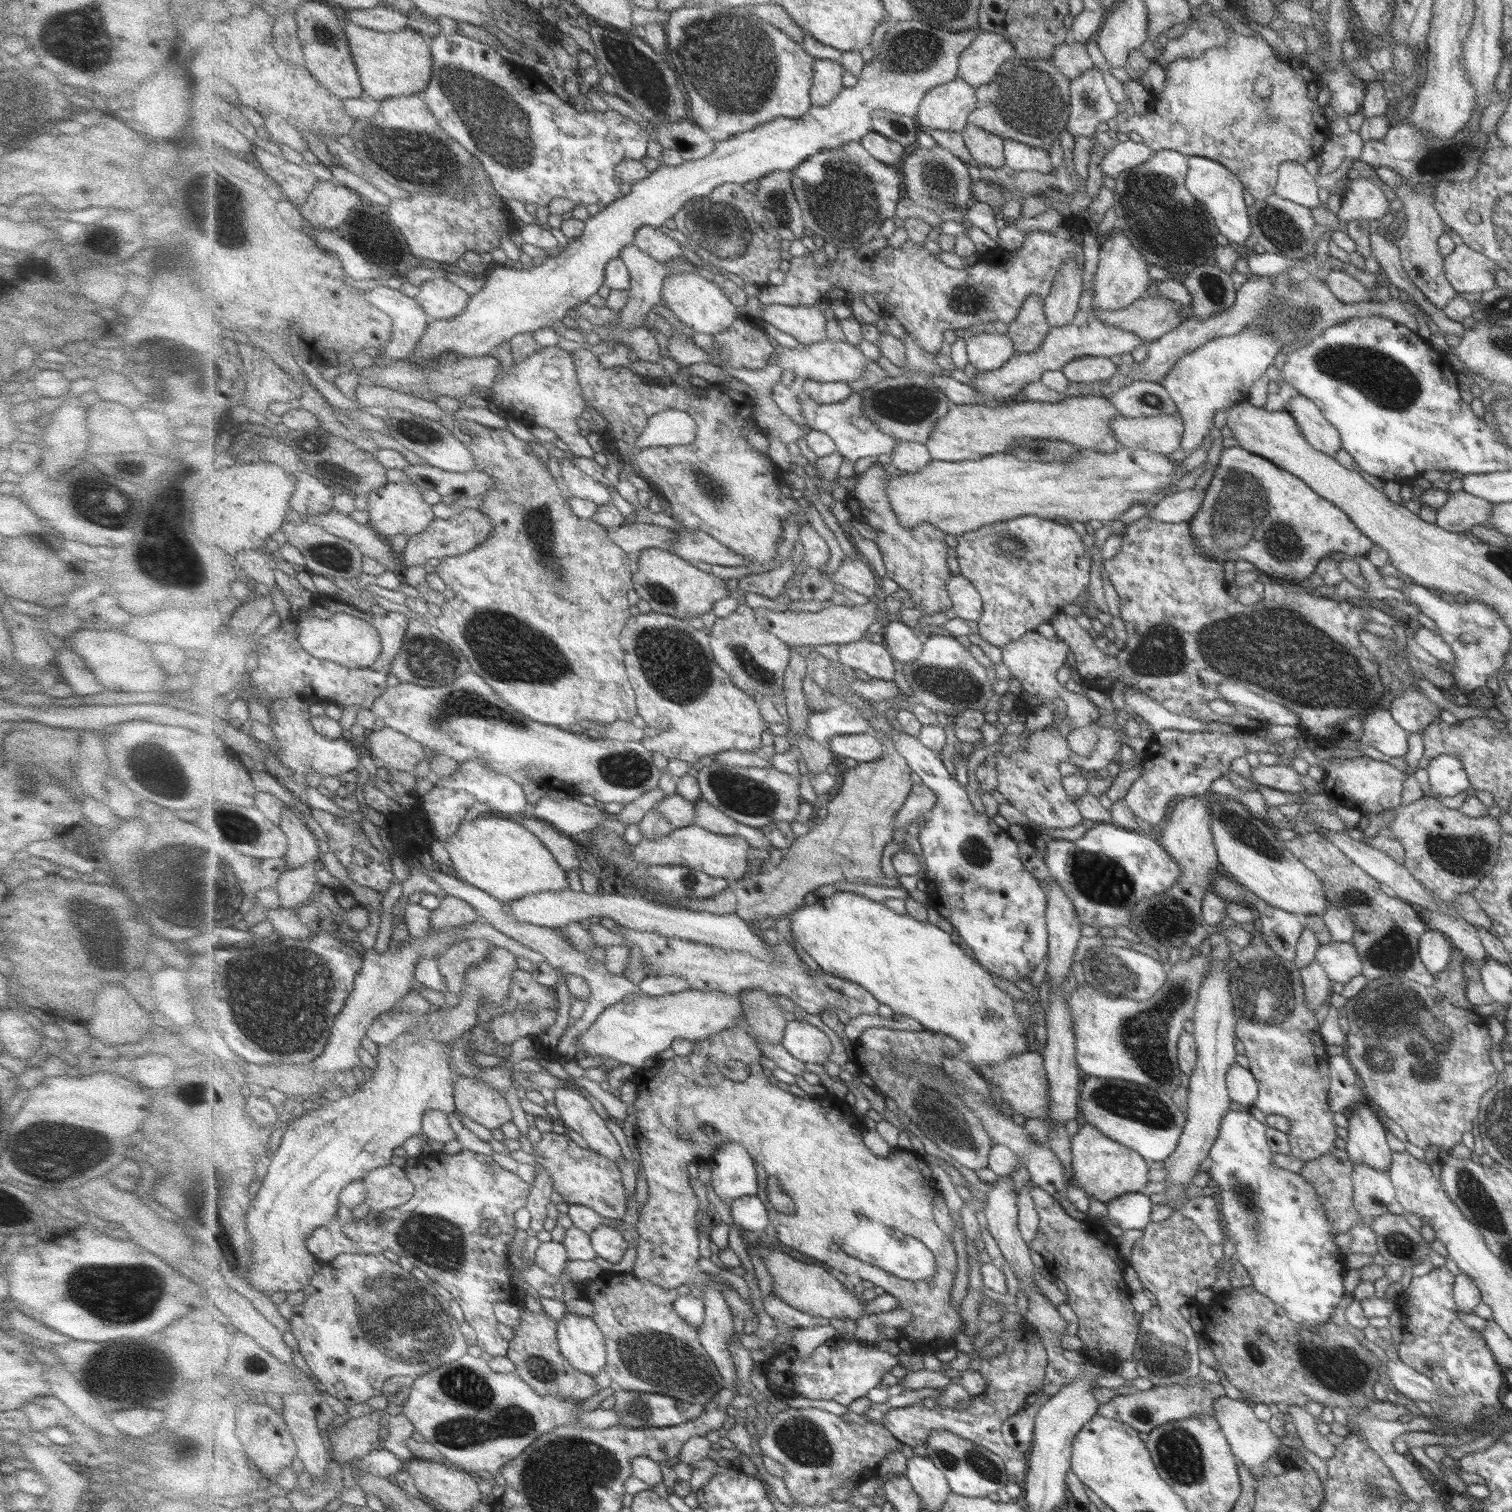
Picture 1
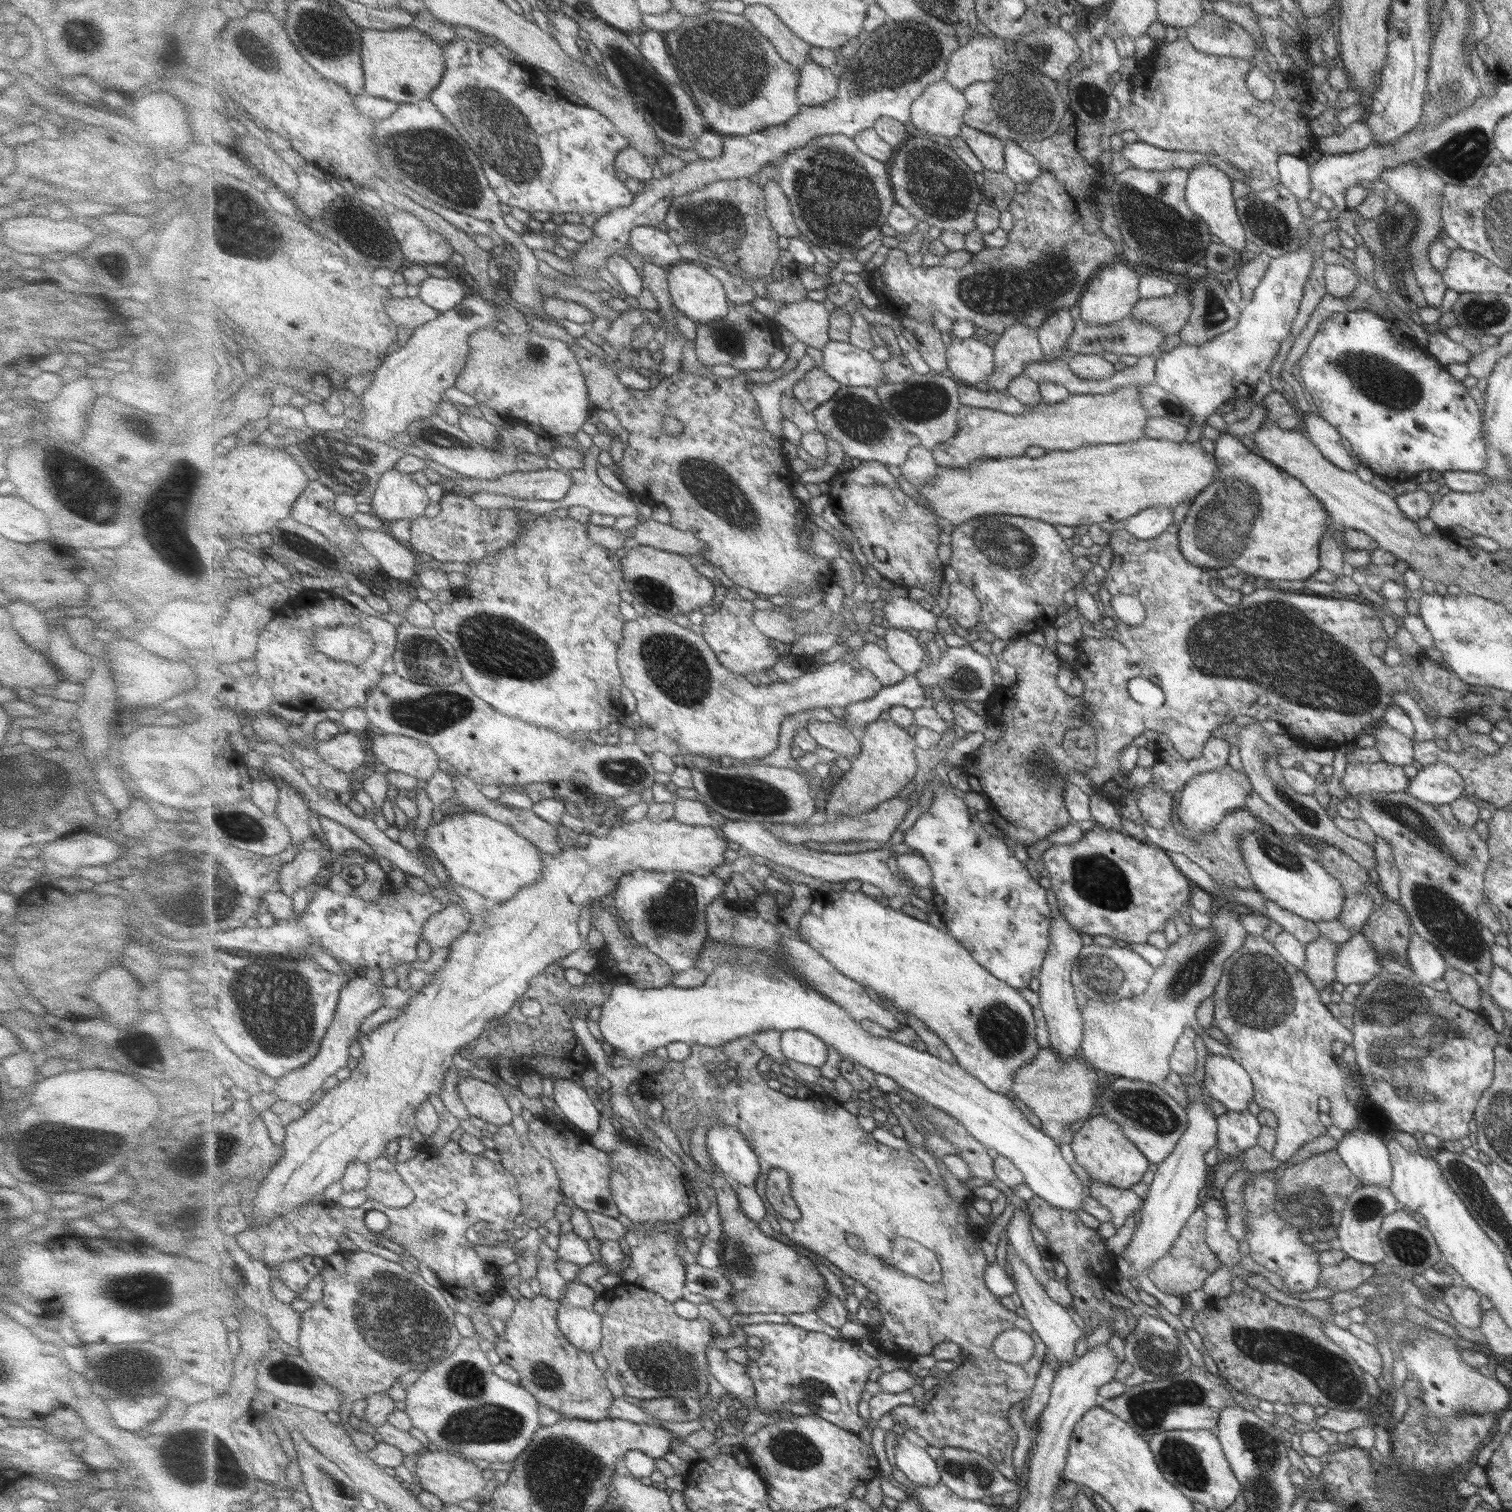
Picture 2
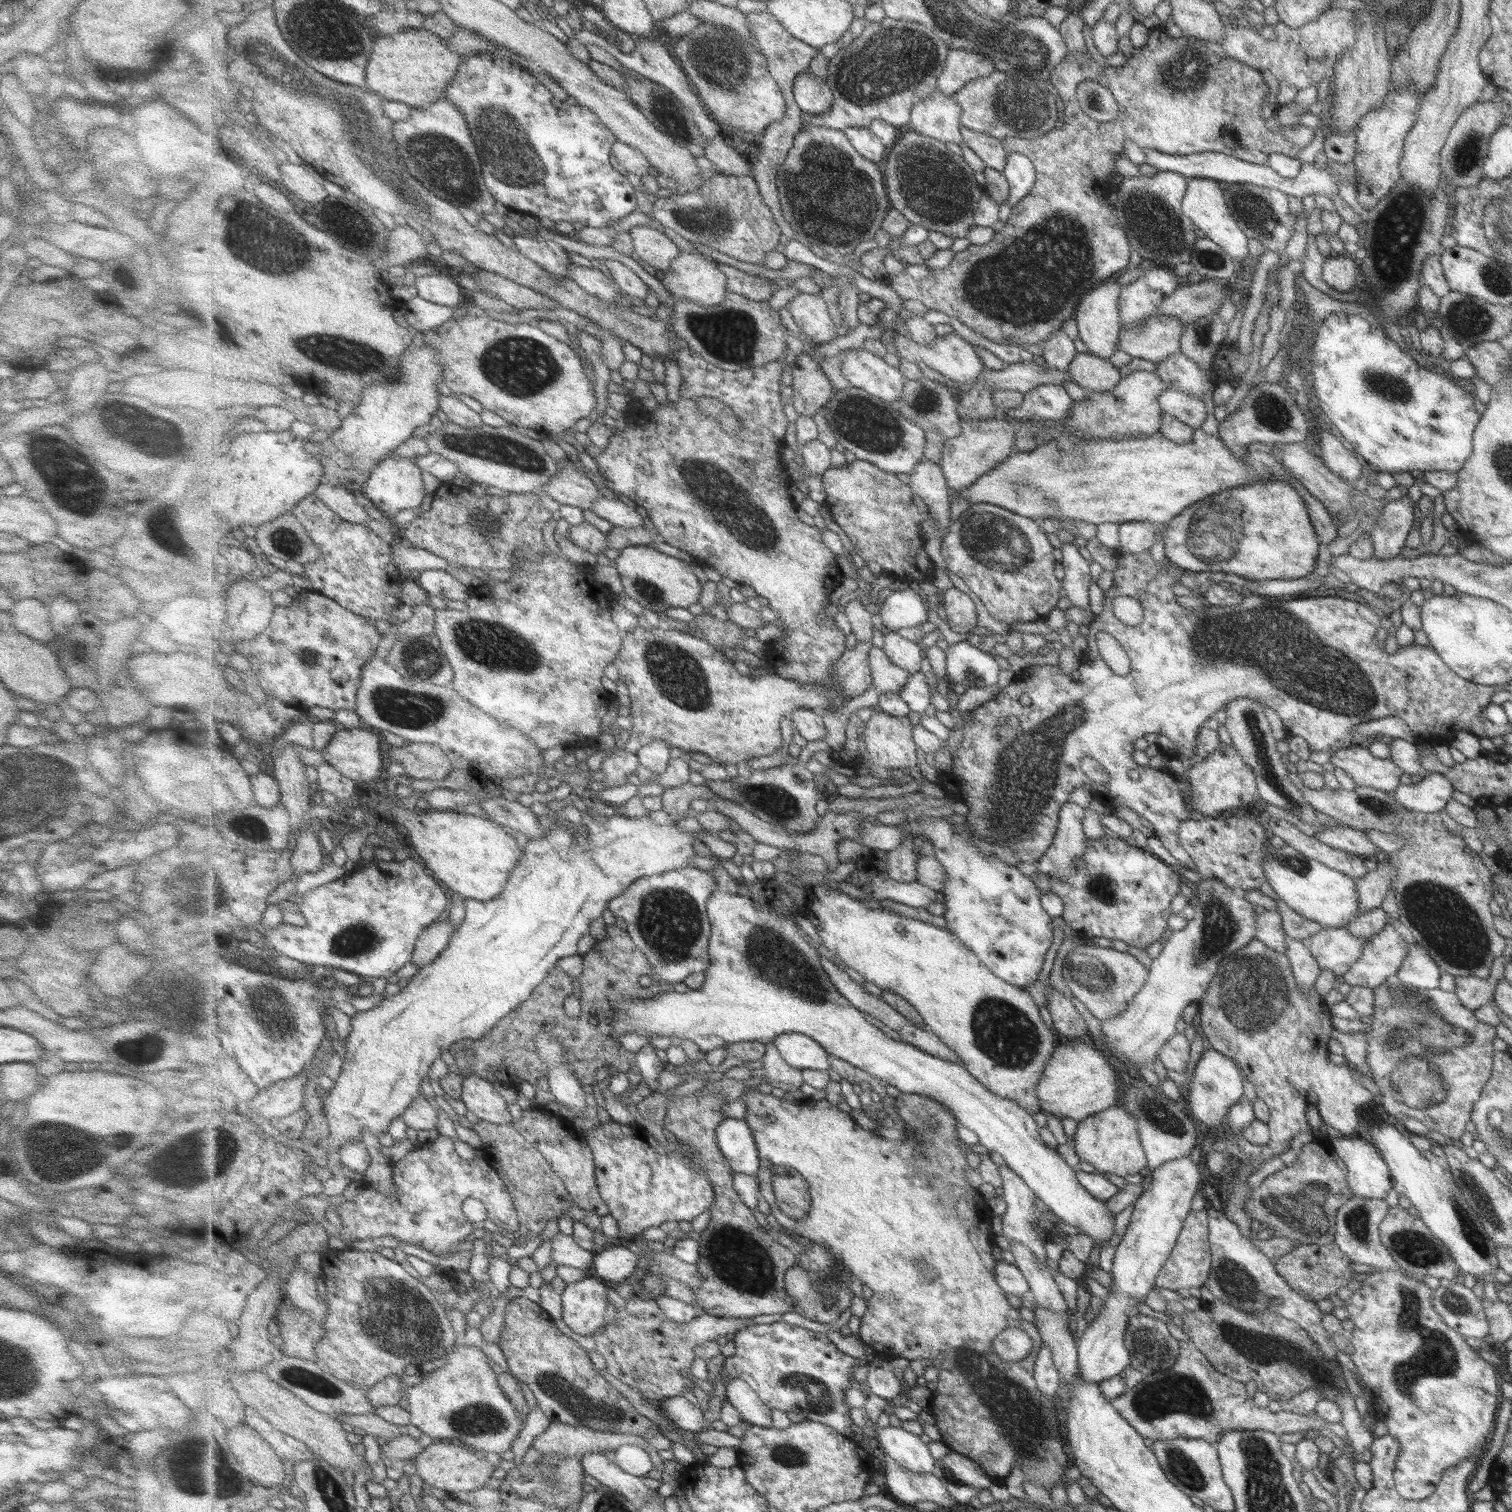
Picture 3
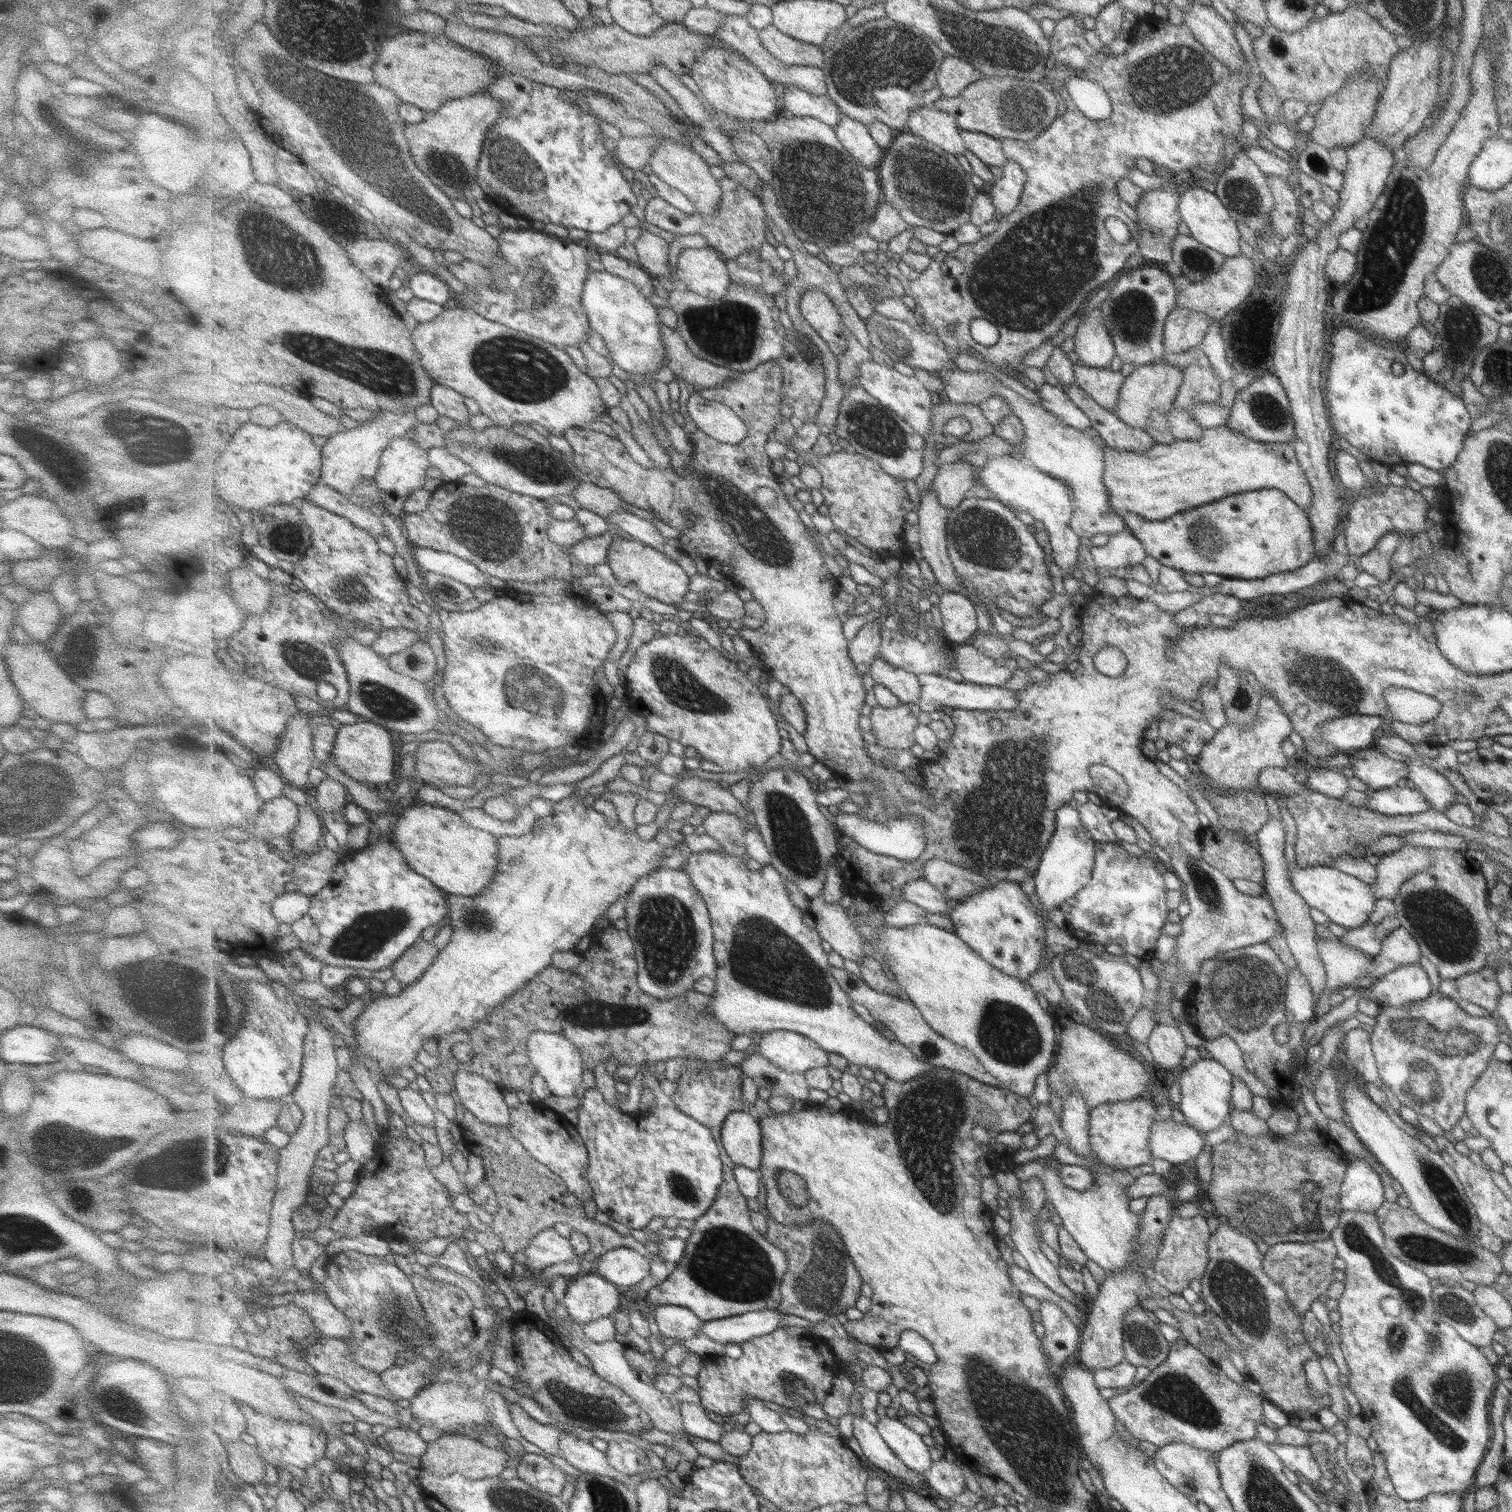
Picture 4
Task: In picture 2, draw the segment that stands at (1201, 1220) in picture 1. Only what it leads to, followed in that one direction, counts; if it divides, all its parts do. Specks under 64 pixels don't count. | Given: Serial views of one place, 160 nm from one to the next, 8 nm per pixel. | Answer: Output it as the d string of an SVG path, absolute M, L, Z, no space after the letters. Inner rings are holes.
M1217 1198L1199 1202L1198 1208L1205 1217L1204 1241L1218 1261L1236 1274L1231 1281L1231 1294L1240 1293L1247 1288L1244 1280L1248 1272L1236 1266L1243 1254L1237 1250L1238 1242L1227 1233L1225 1210Z

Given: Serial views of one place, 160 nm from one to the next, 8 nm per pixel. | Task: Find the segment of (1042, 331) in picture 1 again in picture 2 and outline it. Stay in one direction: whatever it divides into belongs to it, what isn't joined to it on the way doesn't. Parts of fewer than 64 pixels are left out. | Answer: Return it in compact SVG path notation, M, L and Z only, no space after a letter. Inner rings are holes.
M1021 323L1010 326L1003 335L1000 335L1000 339L994 343L994 351L996 358L995 370L987 380L987 383L993 388L991 391L1007 389L1014 378L1024 374L1026 364L1040 362L1045 355L1038 337L1038 330Z

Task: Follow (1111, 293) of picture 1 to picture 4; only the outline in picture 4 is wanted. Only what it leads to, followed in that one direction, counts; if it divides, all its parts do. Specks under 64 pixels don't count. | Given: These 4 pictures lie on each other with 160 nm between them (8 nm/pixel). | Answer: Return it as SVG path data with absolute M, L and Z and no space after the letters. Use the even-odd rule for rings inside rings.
M1100 307L1091 309L1081 317L1074 336L1075 352L1079 361L1095 368L1108 368L1115 356L1115 346L1108 335L1104 312Z

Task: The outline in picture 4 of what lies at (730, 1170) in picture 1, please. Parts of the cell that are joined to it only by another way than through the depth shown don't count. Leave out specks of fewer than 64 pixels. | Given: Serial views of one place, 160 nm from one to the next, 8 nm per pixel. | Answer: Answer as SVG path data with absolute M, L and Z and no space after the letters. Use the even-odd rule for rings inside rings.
M740 1111L729 1115L722 1129L722 1142L736 1167L761 1169L763 1126L754 1113Z

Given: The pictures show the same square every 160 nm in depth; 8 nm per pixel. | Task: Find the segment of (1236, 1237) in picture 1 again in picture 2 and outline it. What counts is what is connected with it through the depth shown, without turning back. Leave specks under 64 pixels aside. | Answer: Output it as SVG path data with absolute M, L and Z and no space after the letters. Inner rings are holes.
M1248 1110L1227 1111L1215 1118L1215 1124L1216 1149L1220 1161L1233 1161L1256 1145L1260 1125L1257 1118ZM1249 1173L1242 1182L1242 1203L1245 1209L1244 1241L1249 1246L1249 1256L1253 1262L1263 1266L1281 1278L1283 1286L1289 1294L1311 1292L1318 1285L1320 1266L1315 1256L1315 1249L1310 1244L1299 1239L1299 1231L1283 1218L1279 1218L1273 1202L1275 1202L1275 1186L1278 1183L1278 1173Z

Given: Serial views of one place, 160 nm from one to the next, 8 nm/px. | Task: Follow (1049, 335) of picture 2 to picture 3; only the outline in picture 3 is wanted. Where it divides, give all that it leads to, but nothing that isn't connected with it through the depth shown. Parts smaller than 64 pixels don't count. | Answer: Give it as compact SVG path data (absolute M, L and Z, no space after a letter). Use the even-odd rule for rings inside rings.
M1057 329L1043 343L1043 355L1046 364L1060 371L1069 371L1073 359L1078 355L1075 339L1069 338L1065 330Z

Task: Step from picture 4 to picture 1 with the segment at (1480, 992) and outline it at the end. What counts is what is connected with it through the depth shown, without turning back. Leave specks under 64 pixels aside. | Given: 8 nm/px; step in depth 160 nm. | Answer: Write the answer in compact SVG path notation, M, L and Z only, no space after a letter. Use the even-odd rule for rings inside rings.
M1446 969L1432 975L1432 987L1447 999L1453 1006L1472 1010L1472 1004L1465 996L1466 978L1461 976L1459 970L1453 970L1448 974Z

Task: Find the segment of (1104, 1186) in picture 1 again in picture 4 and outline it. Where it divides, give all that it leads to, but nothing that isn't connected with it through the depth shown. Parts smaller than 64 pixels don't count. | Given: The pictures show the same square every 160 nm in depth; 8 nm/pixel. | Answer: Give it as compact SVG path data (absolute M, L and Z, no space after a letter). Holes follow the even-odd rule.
M1147 1100L1117 1102L1091 1109L1091 1149L1095 1157L1108 1168L1123 1170L1147 1165L1151 1160L1150 1130L1153 1106Z

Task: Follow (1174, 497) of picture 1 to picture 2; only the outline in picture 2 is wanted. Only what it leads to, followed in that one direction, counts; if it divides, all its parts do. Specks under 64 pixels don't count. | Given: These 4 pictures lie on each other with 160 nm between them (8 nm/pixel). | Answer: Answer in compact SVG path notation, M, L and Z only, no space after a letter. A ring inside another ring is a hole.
M1155 505L1134 514L1133 517L1127 517L1124 520L1123 529L1140 539L1153 538L1171 524L1172 514L1173 508Z

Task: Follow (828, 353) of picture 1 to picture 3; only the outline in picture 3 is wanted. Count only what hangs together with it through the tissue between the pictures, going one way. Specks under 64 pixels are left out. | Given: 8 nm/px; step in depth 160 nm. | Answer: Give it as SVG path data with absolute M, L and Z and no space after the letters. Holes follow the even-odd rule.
M864 348L841 354L840 370L849 386L863 389L892 405L899 402L906 383L899 367Z

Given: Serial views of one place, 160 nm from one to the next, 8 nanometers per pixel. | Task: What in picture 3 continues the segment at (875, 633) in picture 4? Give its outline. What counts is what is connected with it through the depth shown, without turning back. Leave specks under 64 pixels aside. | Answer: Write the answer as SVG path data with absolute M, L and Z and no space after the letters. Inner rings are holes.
M663 625L658 626L657 628L652 628L651 630L643 630L640 626L635 628L635 630L631 630L631 632L627 632L624 638L623 647L621 653L619 653L619 657L616 658L613 664L617 666L619 669L620 680L625 683L628 689L628 694L631 700L631 721L632 721L632 729L630 730L629 740L620 745L625 752L629 752L629 754L635 754L639 752L639 750L647 744L651 744L651 742L655 740L663 740L665 743L669 744L671 749L678 748L681 752L687 752L689 754L692 753L702 753L707 755L709 759L712 760L713 763L717 763L719 765L725 764L739 764L739 762L753 760L753 758L763 758L765 756L773 755L774 752L777 752L779 748L781 748L781 744L783 742L779 742L779 720L783 720L787 714L792 714L796 710L800 708L818 711L822 713L825 710L828 710L828 706L834 702L834 700L838 700L838 702L847 702L848 700L853 700L853 698L857 698L857 696L861 696L863 692L867 692L873 684L872 671L870 668L870 658L871 651L873 650L873 646L871 643L858 643L855 649L847 650L841 660L835 664L835 670L833 670L833 679L835 679L835 685L839 688L831 688L831 690L825 690L825 688L815 688L815 686L807 686L807 684L801 684L801 682L796 682L795 680L787 680L787 678L781 678L781 676L777 676L777 674L773 675L764 675L764 676L743 676L737 668L735 668L734 661L729 660L723 652L715 649L713 645L707 642L706 639L695 638L695 636L691 636L691 634L687 634L685 632L678 632L677 630L669 629L664 627Z

